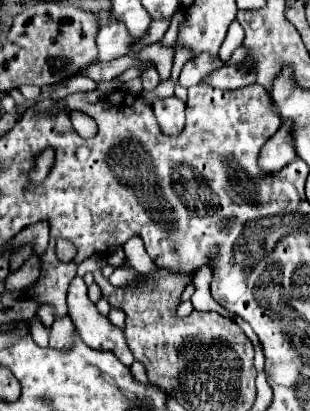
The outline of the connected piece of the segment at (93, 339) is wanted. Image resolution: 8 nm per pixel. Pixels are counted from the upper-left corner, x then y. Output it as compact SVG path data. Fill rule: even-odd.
M74 277L68 287L68 315L80 335L80 339L96 349L114 353L120 363L132 367L134 357L128 351L122 329L114 327L106 317L102 317L96 305L88 299L88 287L82 277Z

